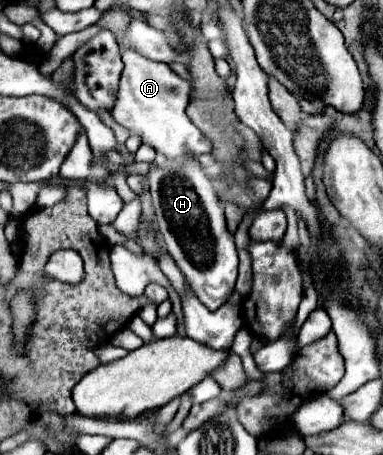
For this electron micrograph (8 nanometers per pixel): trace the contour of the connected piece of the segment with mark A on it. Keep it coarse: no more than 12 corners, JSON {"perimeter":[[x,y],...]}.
{"perimeter":[[121,47],[113,119],[167,159],[211,153],[191,83]]}

